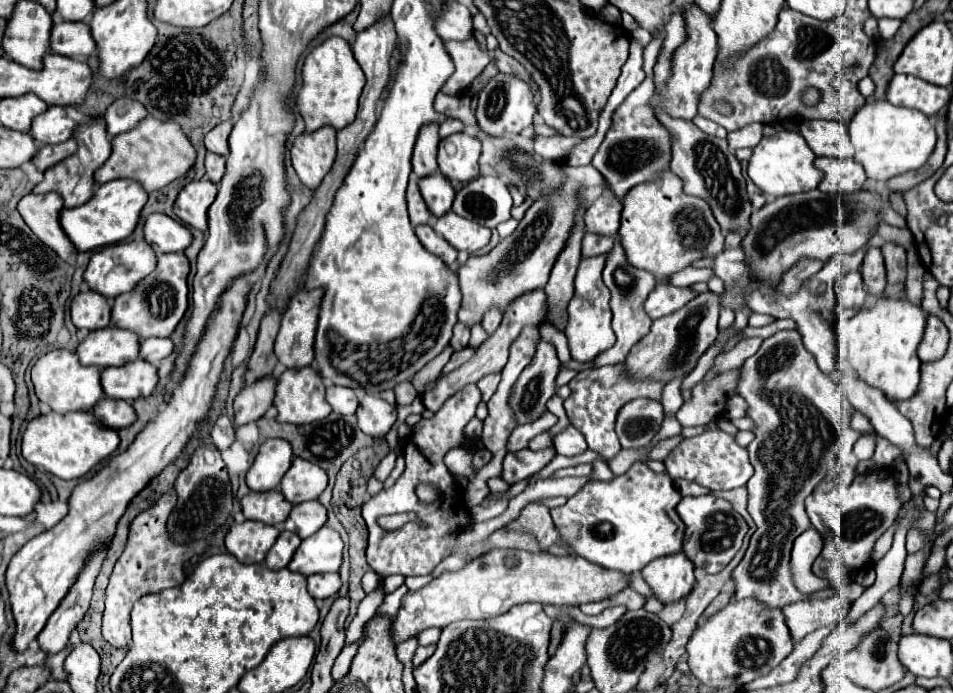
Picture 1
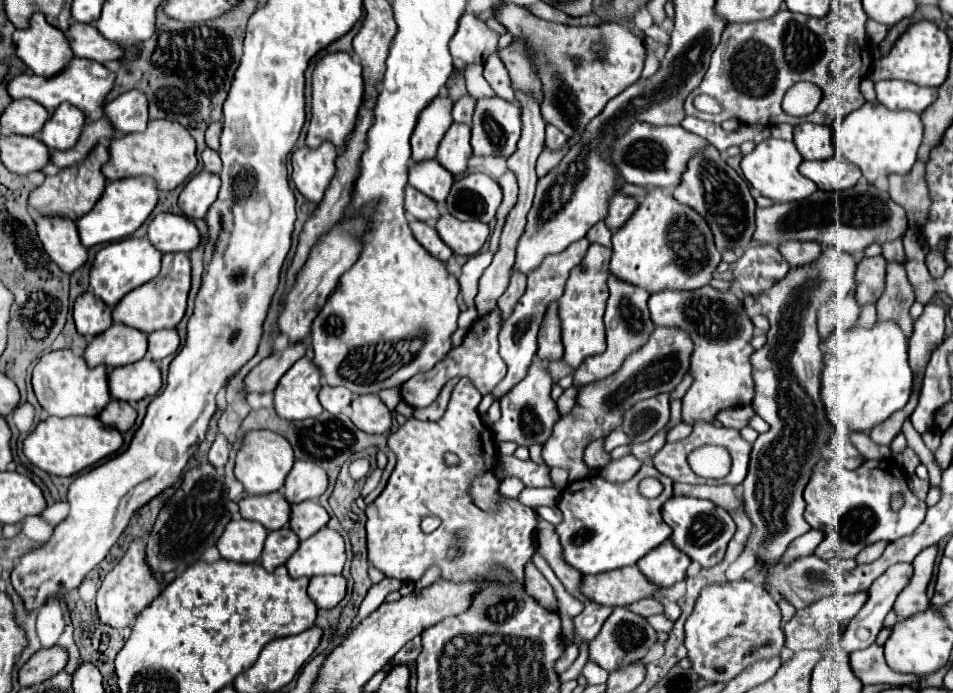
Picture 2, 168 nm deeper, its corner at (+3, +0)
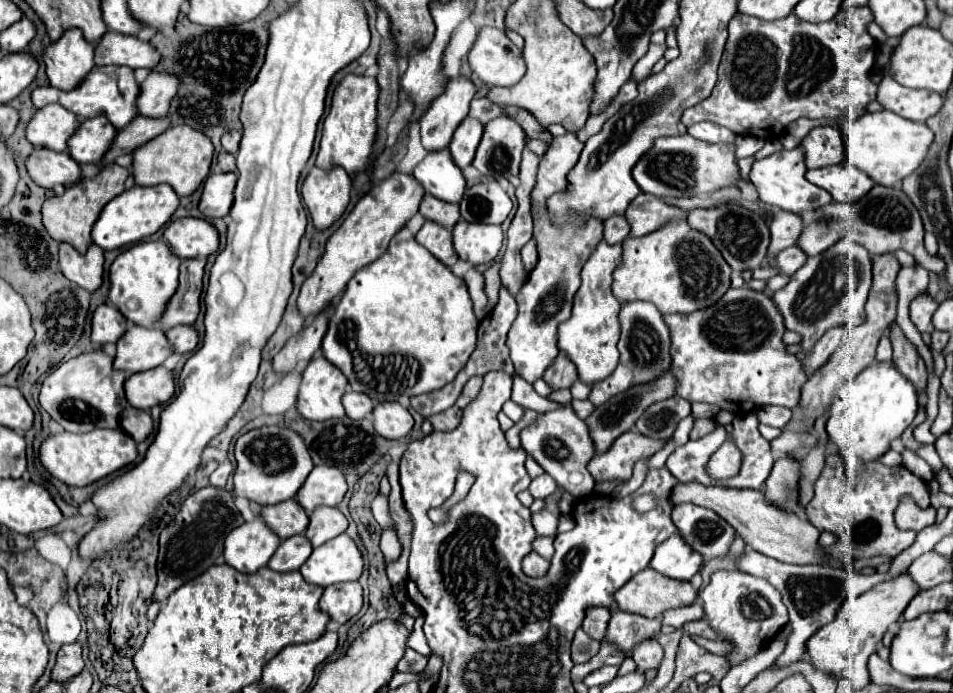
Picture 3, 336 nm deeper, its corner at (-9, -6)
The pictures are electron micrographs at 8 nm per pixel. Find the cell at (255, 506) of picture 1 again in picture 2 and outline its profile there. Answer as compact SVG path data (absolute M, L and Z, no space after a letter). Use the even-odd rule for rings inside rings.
M280 491L268 495L248 495L238 505L244 519L258 521L268 531L282 529L290 521L290 505Z

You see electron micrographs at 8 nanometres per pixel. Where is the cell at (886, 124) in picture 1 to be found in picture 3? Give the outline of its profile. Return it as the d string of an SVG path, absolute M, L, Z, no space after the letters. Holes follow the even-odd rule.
M892 111L866 113L860 119L846 121L842 125L842 137L846 145L846 159L868 173L874 183L888 187L912 175L912 171L918 169L920 161L924 161L928 155L928 149L934 141L934 133L926 123L912 123L910 119L904 119Z

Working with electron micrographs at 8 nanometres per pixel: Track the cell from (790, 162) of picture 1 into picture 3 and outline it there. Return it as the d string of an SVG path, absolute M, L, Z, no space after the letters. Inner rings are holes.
M800 147L788 151L782 149L778 153L772 153L766 159L754 161L752 171L750 171L750 181L754 183L754 187L760 193L760 201L780 207L784 211L792 211L792 213L804 213L804 211L814 211L818 207L824 207L832 201L830 193L812 185L810 181L806 181L806 163L804 163L804 153L800 151Z

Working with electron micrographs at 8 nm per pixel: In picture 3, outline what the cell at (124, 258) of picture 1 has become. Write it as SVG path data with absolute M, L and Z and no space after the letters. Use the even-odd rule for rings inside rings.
M142 241L132 245L128 251L120 253L116 261L110 265L110 291L108 299L112 305L120 309L120 313L130 319L138 321L136 325L154 327L152 323L164 309L166 301L174 295L178 287L178 267L180 259L170 251L170 247L162 241Z

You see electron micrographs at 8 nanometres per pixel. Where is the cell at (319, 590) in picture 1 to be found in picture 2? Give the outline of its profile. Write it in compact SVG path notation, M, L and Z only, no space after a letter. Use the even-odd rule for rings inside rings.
M318 575L310 579L308 597L318 605L318 609L336 607L346 595L346 579L342 575Z

